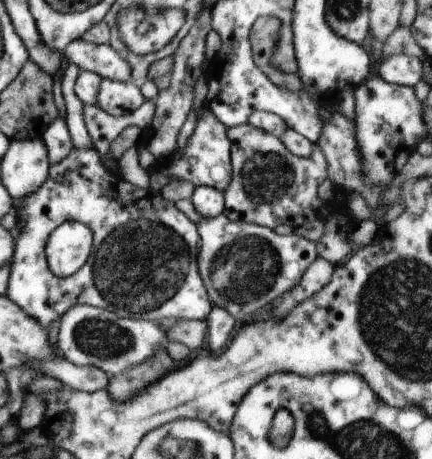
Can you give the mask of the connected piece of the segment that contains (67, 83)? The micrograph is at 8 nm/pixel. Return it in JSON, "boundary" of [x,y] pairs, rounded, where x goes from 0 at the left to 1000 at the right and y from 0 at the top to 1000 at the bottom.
{"boundary":[[[157,139],[148,161],[144,161],[144,205],[148,205],[148,235],[153,235],[153,275],[157,275],[157,292],[167,305],[167,318],[176,327],[213,327],[218,314],[199,288],[194,261],[190,261],[190,222],[185,214],[171,205],[171,179],[185,166],[185,148],[176,139]]]}

